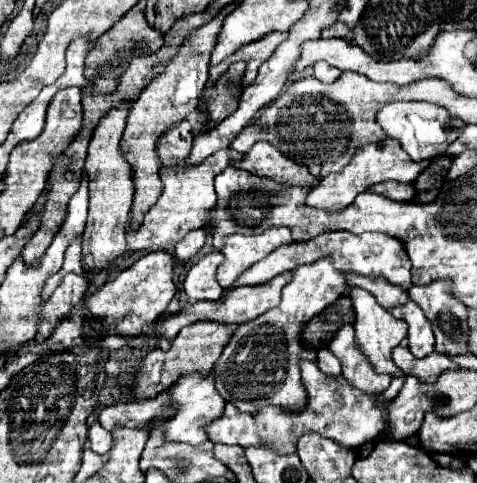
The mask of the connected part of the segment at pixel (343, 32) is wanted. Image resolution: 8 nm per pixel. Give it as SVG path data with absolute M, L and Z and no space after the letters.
M336 21L332 27L328 27L326 31L322 31L322 39L334 39L334 37L348 39L348 37L350 37L350 29L348 29L348 25L344 25L342 21Z

